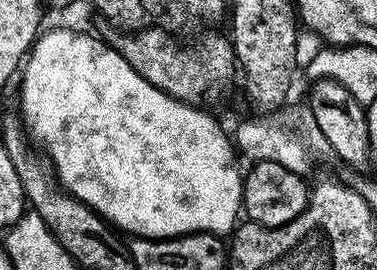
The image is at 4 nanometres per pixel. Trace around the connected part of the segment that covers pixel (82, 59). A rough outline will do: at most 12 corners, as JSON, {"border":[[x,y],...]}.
{"border":[[43,31],[20,115],[127,237],[226,238],[231,137],[115,48]]}

